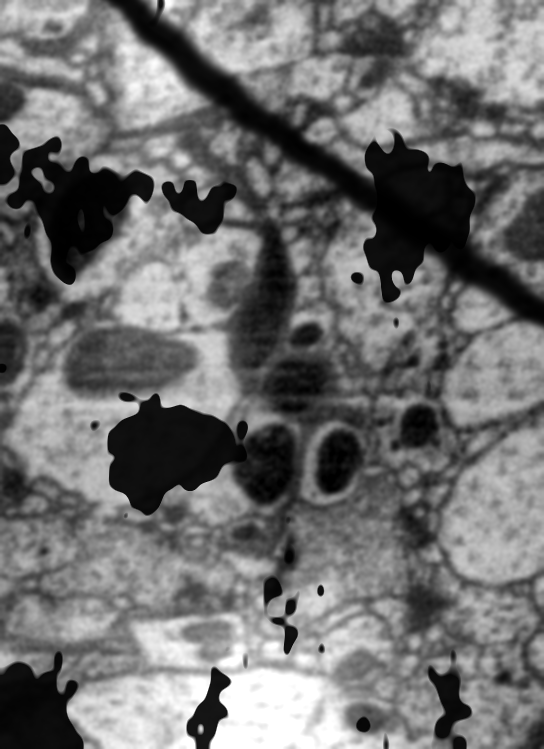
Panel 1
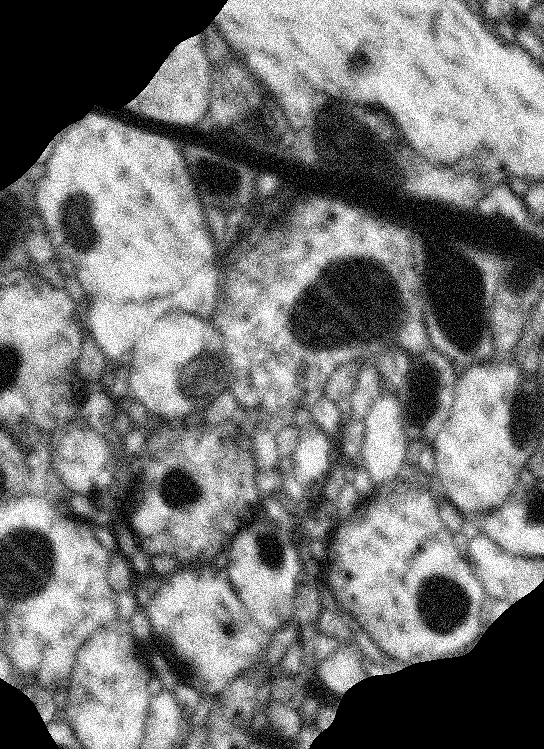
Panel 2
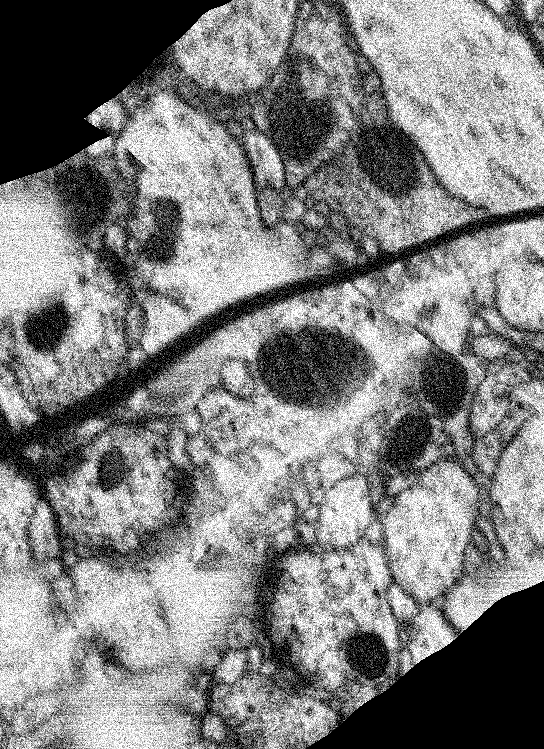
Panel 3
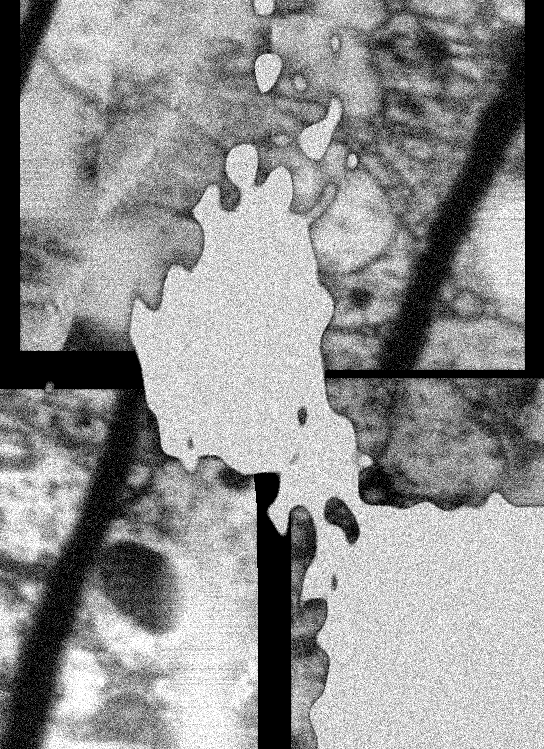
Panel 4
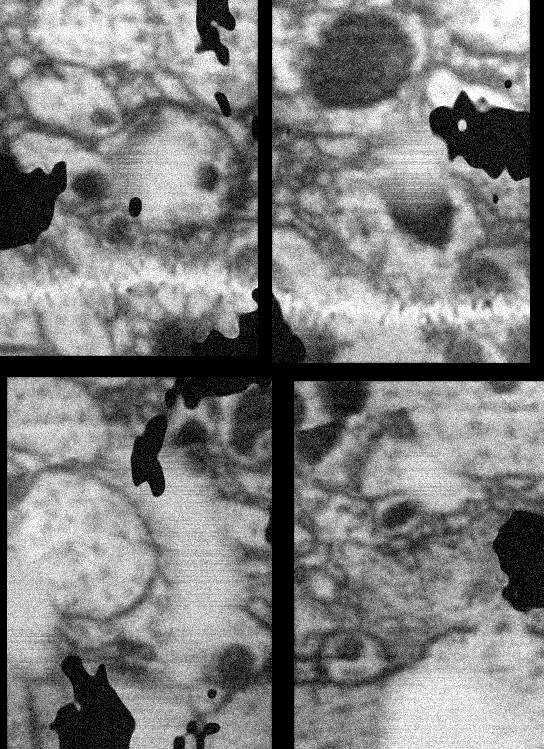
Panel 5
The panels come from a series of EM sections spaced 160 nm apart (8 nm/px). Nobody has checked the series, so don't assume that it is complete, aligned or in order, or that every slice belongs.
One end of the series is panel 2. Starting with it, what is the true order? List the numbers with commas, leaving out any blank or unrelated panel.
2, 3, 5, 4, 1

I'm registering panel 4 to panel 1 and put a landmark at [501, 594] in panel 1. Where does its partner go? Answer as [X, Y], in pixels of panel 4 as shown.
[326, 270]

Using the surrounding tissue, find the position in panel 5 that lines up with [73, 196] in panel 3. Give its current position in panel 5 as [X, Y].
[507, 277]

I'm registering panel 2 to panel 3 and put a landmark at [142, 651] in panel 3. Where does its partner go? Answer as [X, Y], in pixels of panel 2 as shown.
[227, 666]

